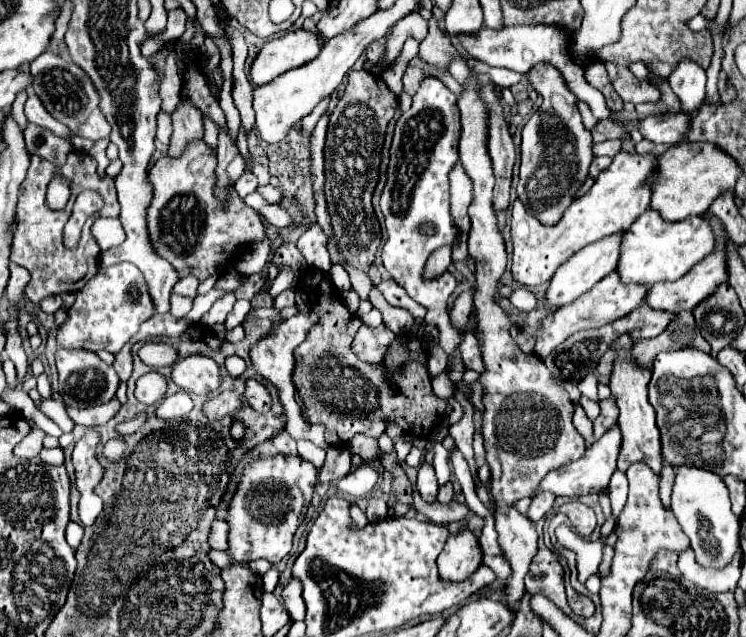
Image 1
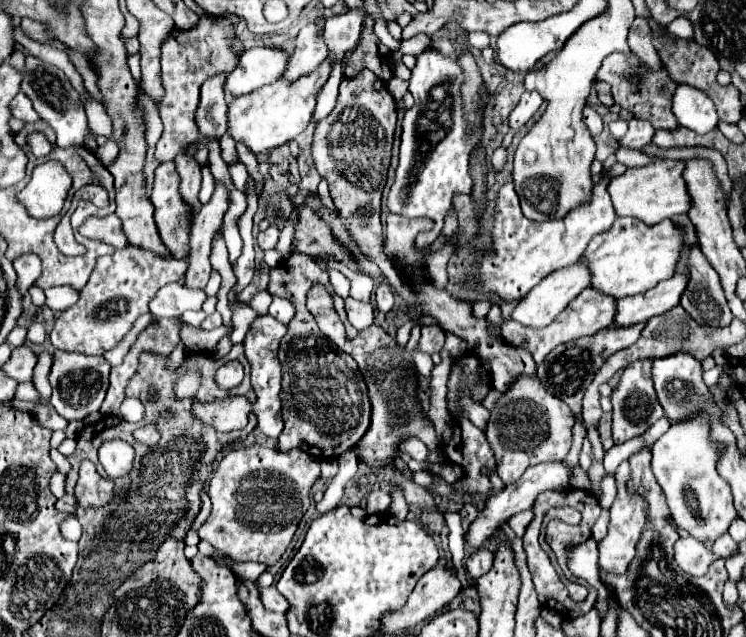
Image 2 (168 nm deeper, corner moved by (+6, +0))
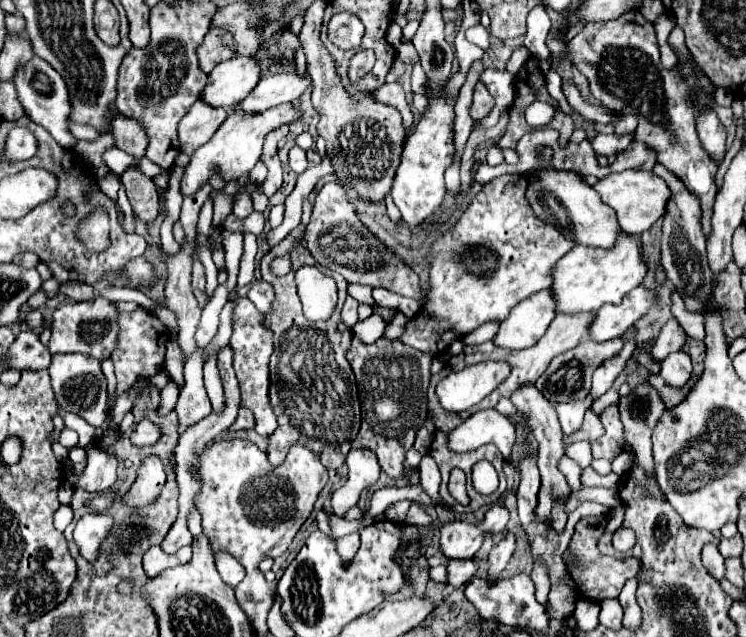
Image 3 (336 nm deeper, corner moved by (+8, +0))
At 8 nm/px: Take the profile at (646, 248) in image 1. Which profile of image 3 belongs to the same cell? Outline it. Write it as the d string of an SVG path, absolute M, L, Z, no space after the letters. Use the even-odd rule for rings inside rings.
M622 231L612 249L594 249L586 245L584 247L576 245L572 251L568 251L566 257L558 261L554 273L556 275L552 289L558 299L558 311L562 313L596 311L604 303L620 303L624 299L624 293L638 287L648 273L648 261L642 243L638 243L632 235Z

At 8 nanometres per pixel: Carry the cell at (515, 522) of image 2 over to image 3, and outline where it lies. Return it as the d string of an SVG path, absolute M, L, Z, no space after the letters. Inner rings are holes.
M504 533L502 539L498 541L498 545L490 551L488 555L488 563L490 563L490 579L496 579L500 575L500 571L506 567L506 563L510 561L512 553L516 549L516 537L514 533Z

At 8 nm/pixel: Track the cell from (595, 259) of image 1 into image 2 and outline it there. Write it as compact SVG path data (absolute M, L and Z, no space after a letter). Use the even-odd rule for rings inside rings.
M578 261L576 265L570 265L570 269L562 269L558 273L552 273L550 277L546 277L546 281L540 281L538 287L534 287L518 305L516 309L512 311L512 319L518 321L520 325L526 325L526 327L532 327L532 329L540 329L540 327L546 327L550 325L556 315L560 315L566 305L576 298L576 295L580 291L584 291L588 287L588 275L590 271Z

